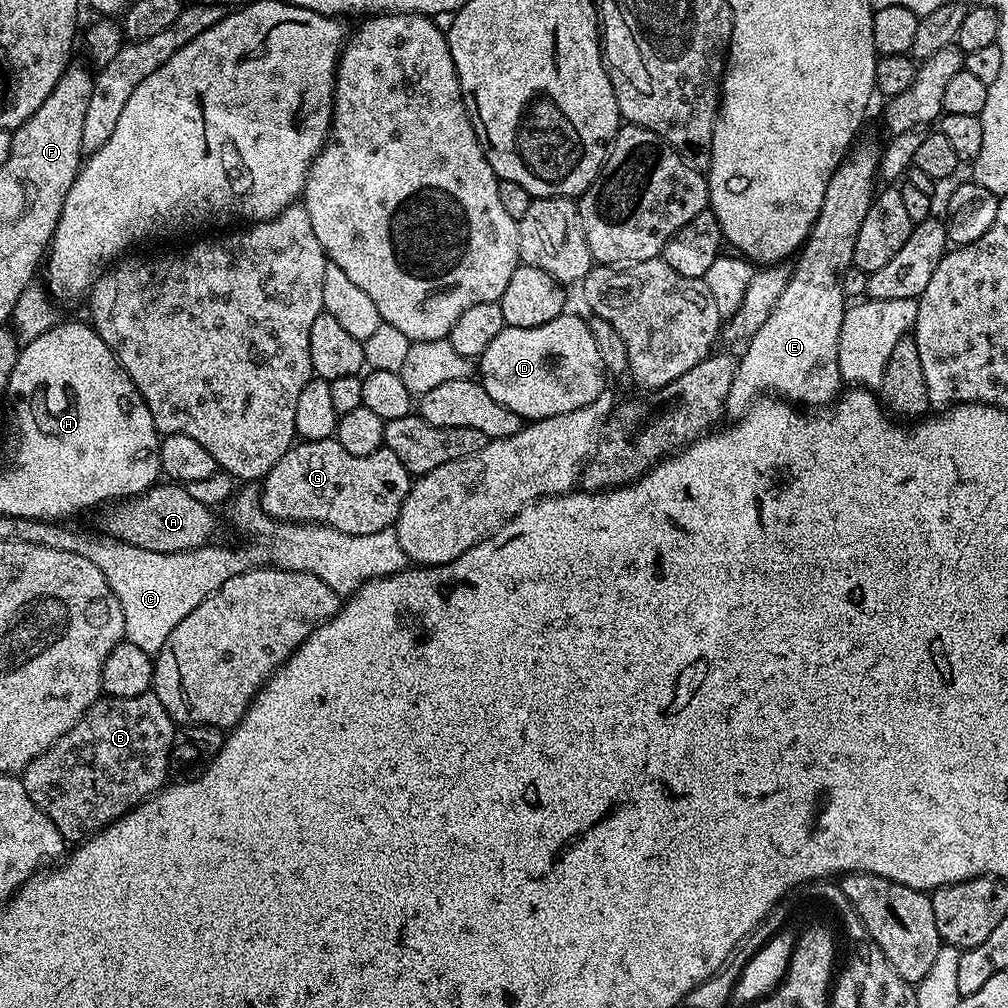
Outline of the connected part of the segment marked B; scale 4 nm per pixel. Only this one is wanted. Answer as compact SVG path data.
M153 691L146 694L138 694L138 698L104 696L92 703L86 710L86 714L82 714L80 721L66 734L62 734L62 738L58 738L58 742L54 742L54 746L47 748L42 755L34 758L25 766L22 773L24 789L28 797L34 802L34 806L38 806L38 810L42 810L42 814L46 814L46 818L50 818L50 822L54 822L54 826L58 827L59 833L63 835L66 842L83 841L93 833L99 832L105 824L124 816L130 809L135 808L137 804L140 804L150 796L155 796L161 788L165 787L166 781L169 779L167 776L172 758L172 739L175 738L177 731L177 725L170 718L166 706L162 706L162 702L158 702L158 698Z

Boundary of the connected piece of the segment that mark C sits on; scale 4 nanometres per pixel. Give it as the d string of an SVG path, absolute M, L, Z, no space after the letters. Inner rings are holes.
M255 491L244 492L240 497L237 495L235 502L236 512L240 515L241 522L244 524L253 523L248 528L249 534L257 540L257 544L253 548L205 546L185 552L160 554L154 550L142 550L133 544L125 544L122 540L111 538L95 540L94 535L84 534L82 558L94 562L94 566L98 566L98 570L102 570L110 590L114 590L114 594L122 606L124 635L134 646L146 650L149 654L160 652L166 638L170 638L170 630L174 630L174 626L178 626L178 622L182 622L182 618L186 618L186 614L190 614L190 610L194 610L194 606L206 602L206 598L210 598L210 594L214 594L214 590L218 590L218 586L222 586L222 582L234 578L249 566L265 564L274 568L285 568L291 572L309 572L322 578L322 582L326 582L326 586L330 586L330 590L334 590L341 598L347 598L357 592L367 580L377 580L379 576L392 576L396 572L402 572L409 563L408 555L402 550L392 528L378 530L378 534L346 534L337 528L329 528L326 524L315 522L284 522L279 524L271 516L264 515Z

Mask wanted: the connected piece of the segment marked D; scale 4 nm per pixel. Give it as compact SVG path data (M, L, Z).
M571 314L554 318L542 326L505 326L498 338L494 338L494 342L490 342L490 346L486 346L486 350L478 358L478 380L484 385L486 394L494 398L494 402L502 402L502 406L514 410L514 414L518 414L524 422L578 410L596 401L606 388L606 373L602 358L598 358L598 346L594 346L594 334L588 328L588 320Z

